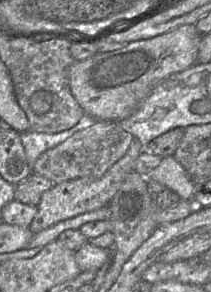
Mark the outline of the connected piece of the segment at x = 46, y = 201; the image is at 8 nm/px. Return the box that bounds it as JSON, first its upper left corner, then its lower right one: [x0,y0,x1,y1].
[29,137,144,234]

